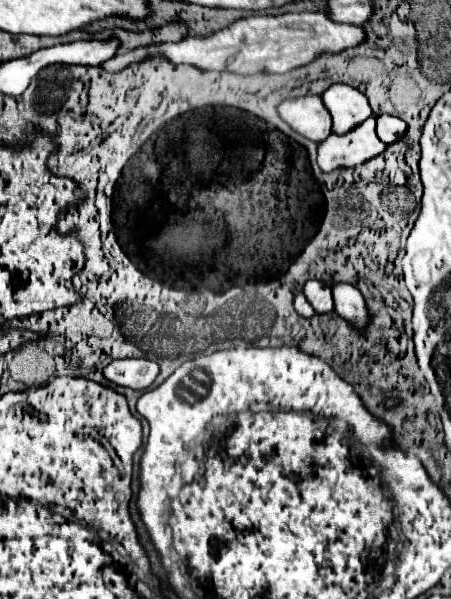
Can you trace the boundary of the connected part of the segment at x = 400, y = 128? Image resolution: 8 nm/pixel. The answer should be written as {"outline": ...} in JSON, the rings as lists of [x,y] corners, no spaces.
{"outline":[[[378,116],[378,138],[384,142],[384,144],[394,144],[398,142],[404,134],[406,134],[406,122],[396,118],[396,116]]]}

